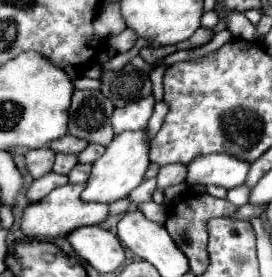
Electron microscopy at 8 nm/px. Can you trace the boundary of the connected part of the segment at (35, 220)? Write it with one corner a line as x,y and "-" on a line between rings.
65,184
61,188
55,188
41,202
31,204
23,214
21,230
31,238
57,238
57,236
67,236
71,230
79,226
93,226
105,222
109,216
109,204
81,200
83,188
85,184

